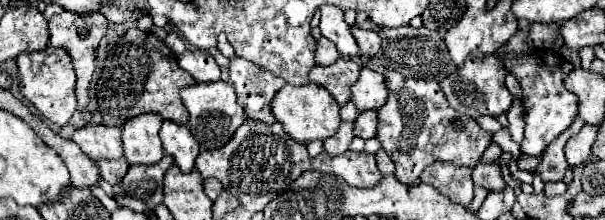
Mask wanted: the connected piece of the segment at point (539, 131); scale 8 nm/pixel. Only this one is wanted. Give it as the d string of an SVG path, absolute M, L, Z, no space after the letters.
M534 48L530 56L532 58L526 60L508 56L504 60L504 66L518 78L522 86L526 130L520 150L524 150L530 156L538 156L550 142L554 142L574 122L574 118L578 116L578 98L562 86L562 78L572 70L572 66L566 60L562 60L558 54L550 50L538 50L538 48Z

